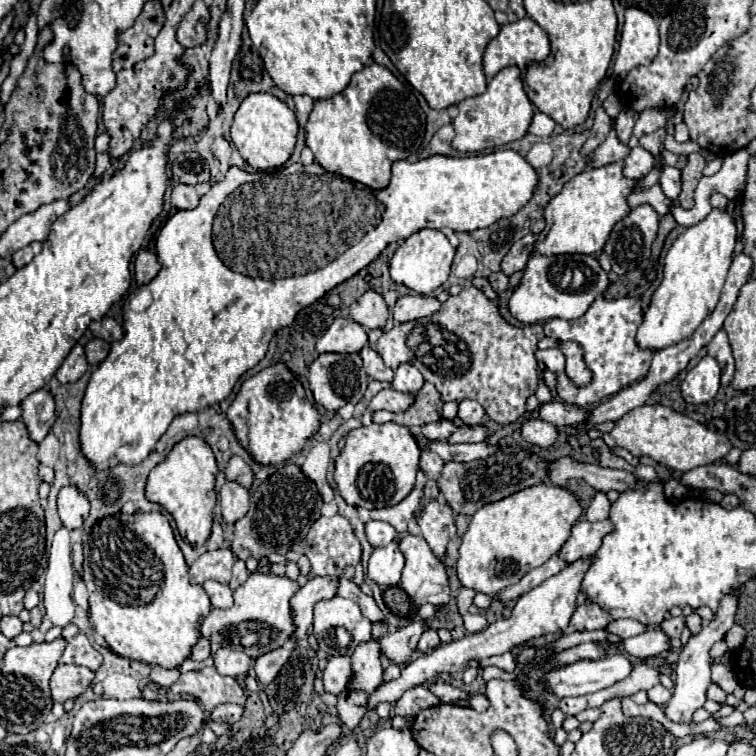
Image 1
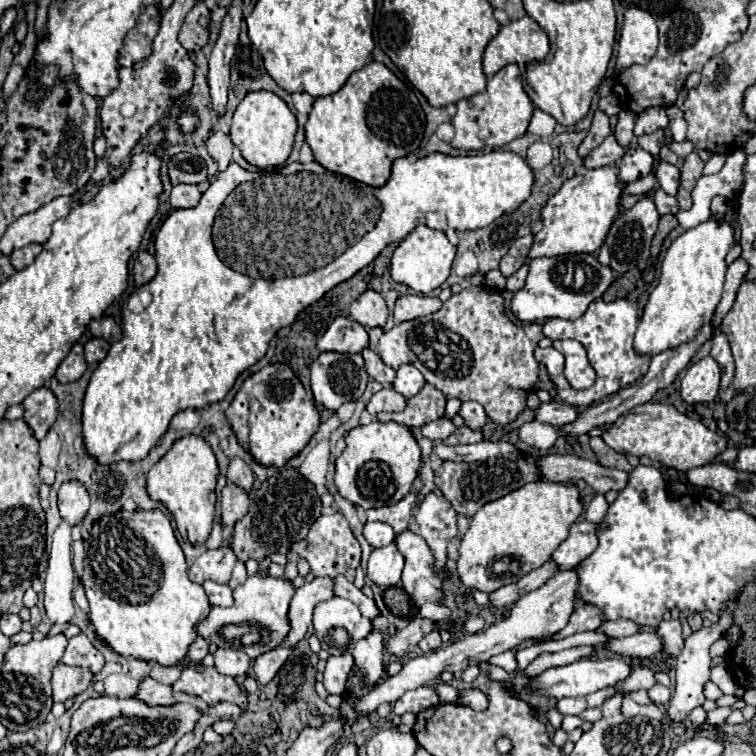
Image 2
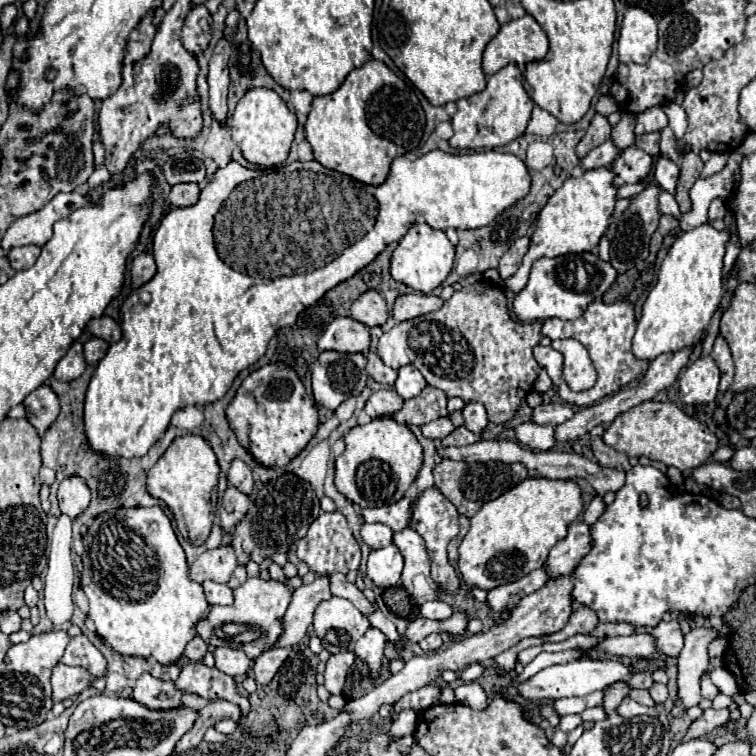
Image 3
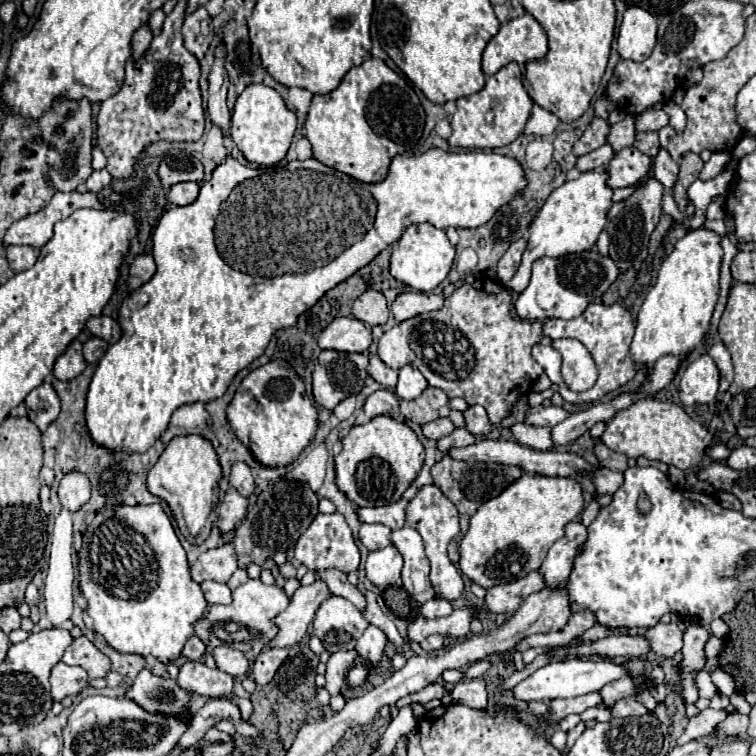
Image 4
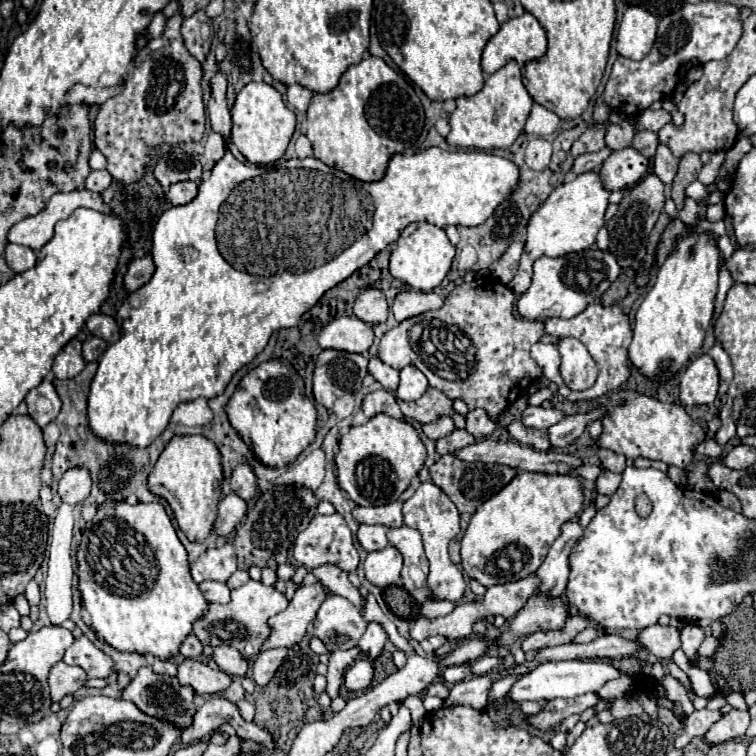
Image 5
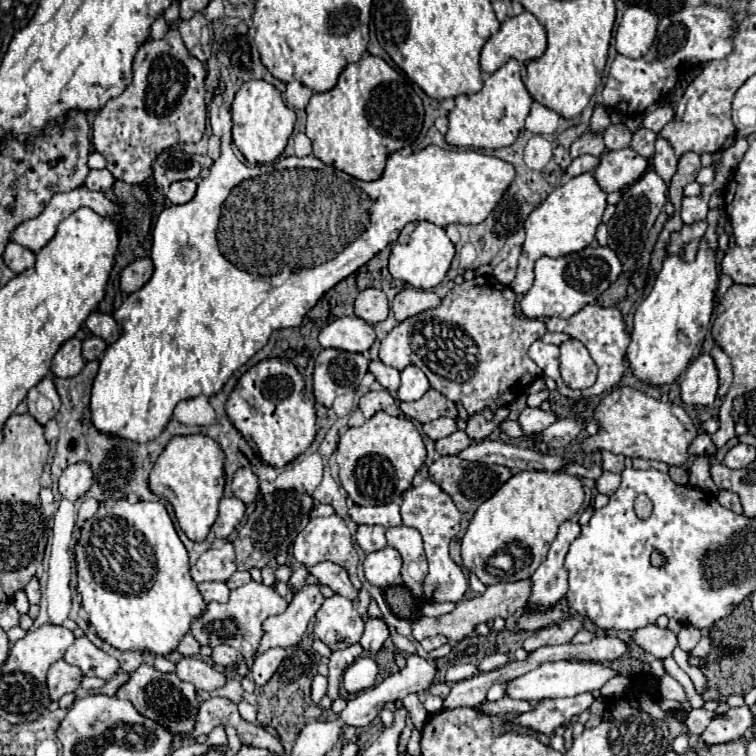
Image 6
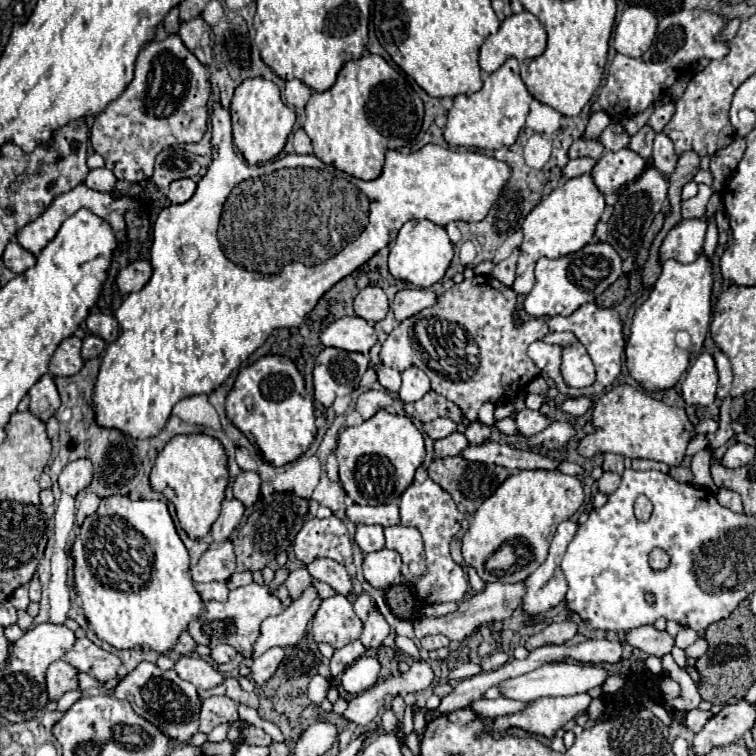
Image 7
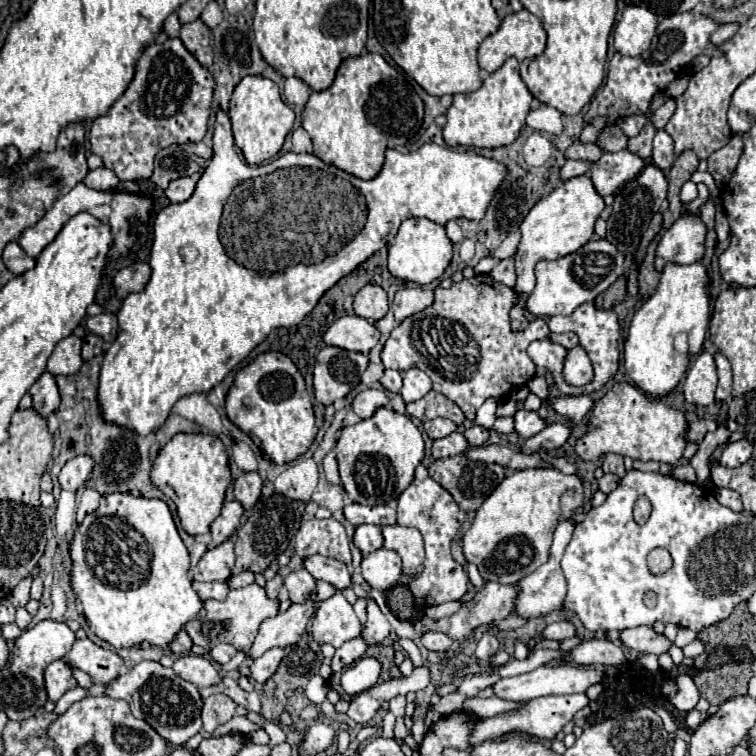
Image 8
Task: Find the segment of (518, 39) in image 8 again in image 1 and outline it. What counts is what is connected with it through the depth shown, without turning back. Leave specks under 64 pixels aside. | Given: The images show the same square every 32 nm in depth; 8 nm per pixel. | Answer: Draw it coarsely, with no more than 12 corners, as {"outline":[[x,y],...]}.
{"outline":[[522,18],[500,28],[484,74],[526,68],[550,54],[548,34]]}

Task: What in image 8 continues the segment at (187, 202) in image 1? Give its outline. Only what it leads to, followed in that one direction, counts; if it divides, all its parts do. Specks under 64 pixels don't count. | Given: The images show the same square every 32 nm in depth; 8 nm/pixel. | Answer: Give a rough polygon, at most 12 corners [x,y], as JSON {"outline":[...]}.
{"outline":[[180,178],[166,188],[170,202],[186,202],[196,188],[194,178]]}

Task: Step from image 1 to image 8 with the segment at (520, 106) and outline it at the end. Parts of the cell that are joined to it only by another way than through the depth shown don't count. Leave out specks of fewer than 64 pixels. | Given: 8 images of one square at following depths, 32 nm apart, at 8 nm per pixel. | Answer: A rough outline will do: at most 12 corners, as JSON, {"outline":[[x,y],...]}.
{"outline":[[508,58],[456,94],[448,146],[500,148],[524,128],[532,94]]}

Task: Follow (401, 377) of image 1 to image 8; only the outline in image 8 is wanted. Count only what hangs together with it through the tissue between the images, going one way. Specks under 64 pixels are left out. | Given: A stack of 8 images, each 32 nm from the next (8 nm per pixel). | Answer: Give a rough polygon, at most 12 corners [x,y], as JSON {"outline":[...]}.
{"outline":[[420,368],[404,370],[400,396],[406,404],[432,390]]}

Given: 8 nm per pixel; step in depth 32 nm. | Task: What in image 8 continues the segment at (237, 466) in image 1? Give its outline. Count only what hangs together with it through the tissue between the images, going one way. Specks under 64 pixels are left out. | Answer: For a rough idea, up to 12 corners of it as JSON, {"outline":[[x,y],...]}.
{"outline":[[244,472],[234,482],[234,498],[252,508],[260,498],[262,478]]}

